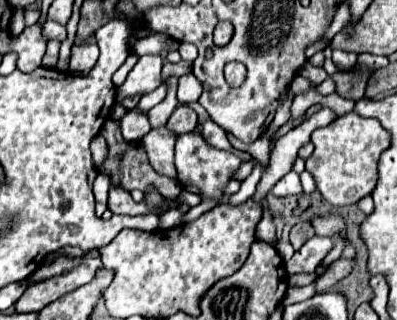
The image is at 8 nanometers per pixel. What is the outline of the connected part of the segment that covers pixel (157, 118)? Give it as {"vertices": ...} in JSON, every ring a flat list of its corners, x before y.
{"vertices":[[167,77,163,81,167,85,167,95,161,103,154,106,147,114,152,128,165,126,167,119,179,104,176,97,177,81,179,81,179,77]]}

